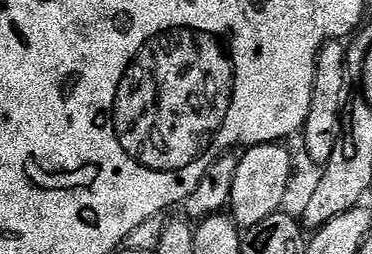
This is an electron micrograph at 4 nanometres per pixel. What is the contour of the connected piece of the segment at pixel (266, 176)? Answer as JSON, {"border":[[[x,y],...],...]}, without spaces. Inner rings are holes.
{"border":[[[277,142],[248,146],[242,151],[237,177],[233,179],[233,192],[229,203],[229,214],[234,218],[236,226],[250,228],[261,224],[261,220],[280,213],[294,166],[294,157],[283,144]]]}

